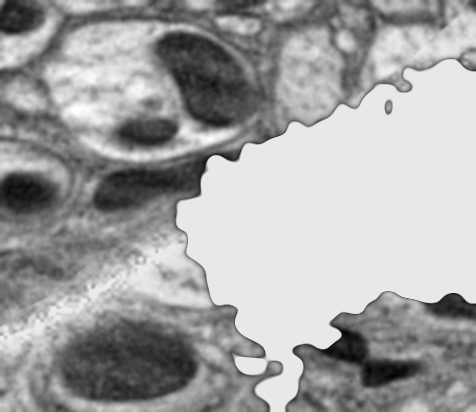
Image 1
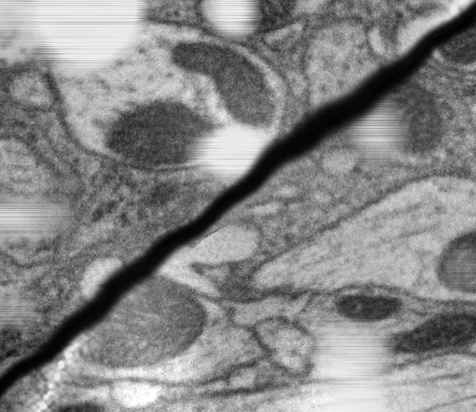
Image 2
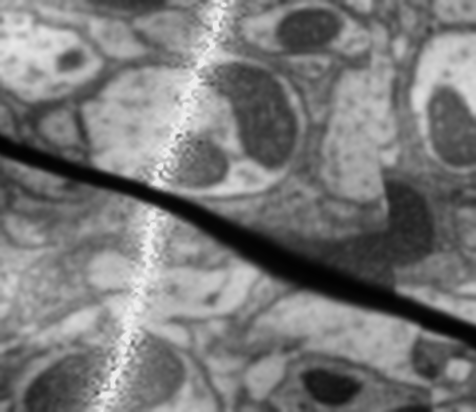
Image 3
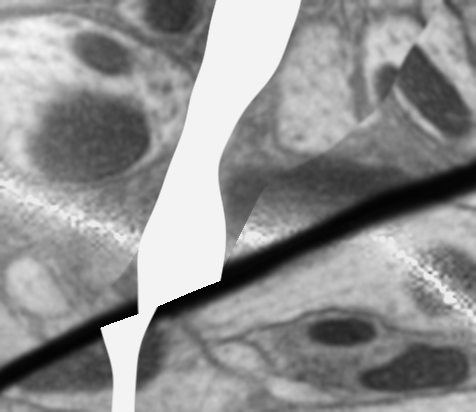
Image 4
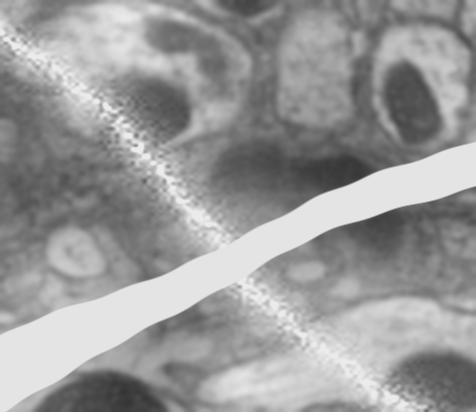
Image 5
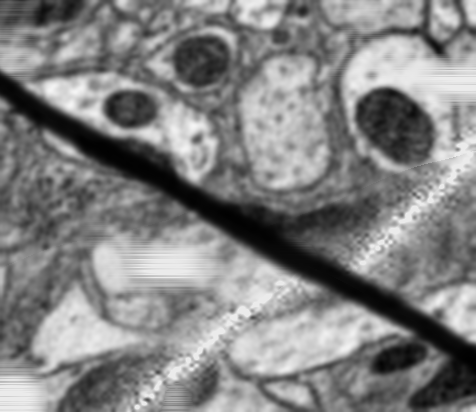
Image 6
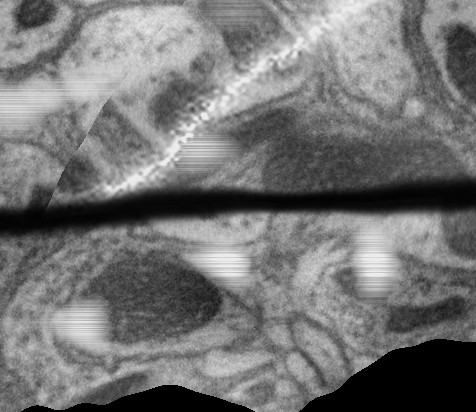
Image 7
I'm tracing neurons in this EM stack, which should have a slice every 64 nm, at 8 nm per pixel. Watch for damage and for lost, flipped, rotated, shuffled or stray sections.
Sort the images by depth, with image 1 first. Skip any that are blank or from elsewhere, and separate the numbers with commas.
1, 7, 3, 2, 5, 4, 6

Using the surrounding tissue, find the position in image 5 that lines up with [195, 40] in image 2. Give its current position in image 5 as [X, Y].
[180, 20]

